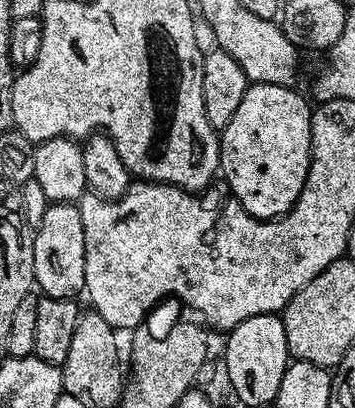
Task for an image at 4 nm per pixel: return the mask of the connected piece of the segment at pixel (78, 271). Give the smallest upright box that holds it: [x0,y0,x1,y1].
[33,203,85,298]

